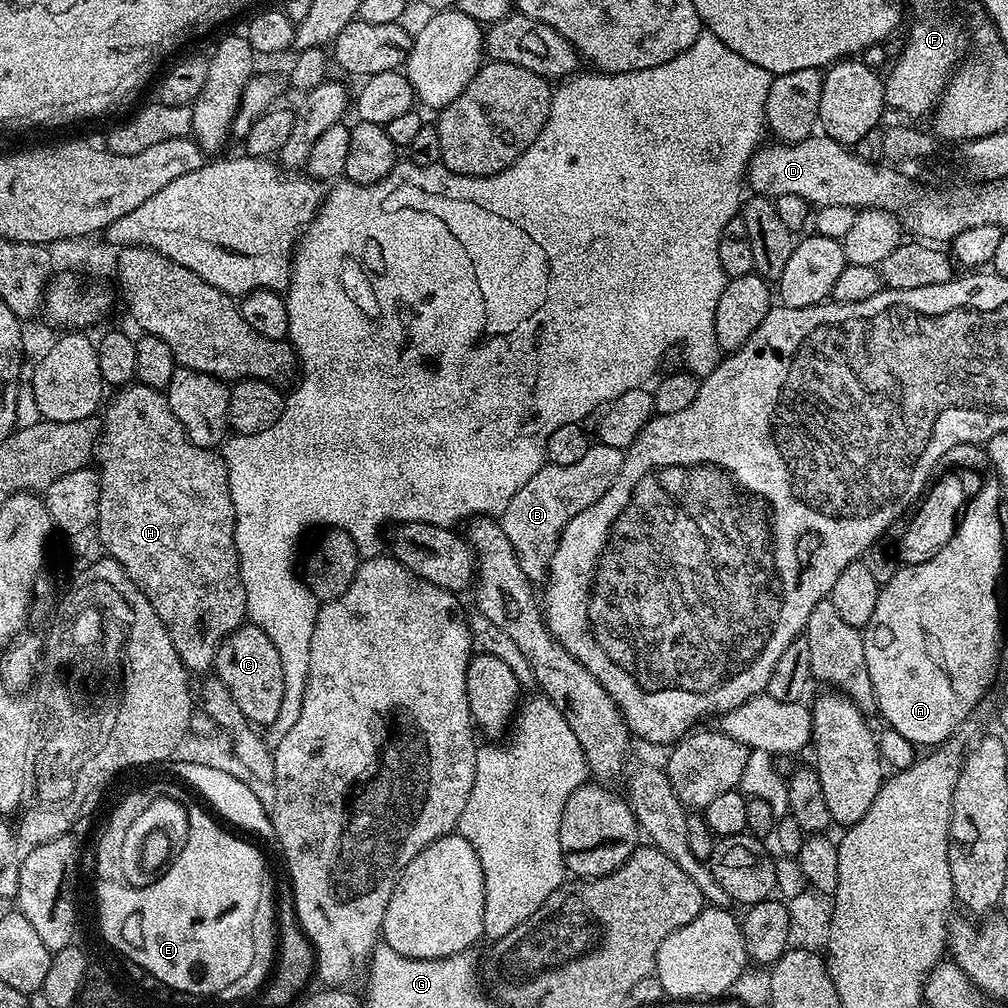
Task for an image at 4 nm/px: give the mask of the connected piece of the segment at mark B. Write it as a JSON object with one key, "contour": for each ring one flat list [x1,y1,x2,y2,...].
{"contour":[[593,443,582,462,574,462,571,466,545,463,518,494,510,498,510,506,506,506,498,519,506,538,510,538,510,546,514,546,514,554,518,554,518,566,522,566,522,574,526,574,528,580,547,581,548,567,562,530,574,514,586,510,586,506,598,502,598,498,610,490,614,478,618,478,618,470,622,470,624,453,622,448]]}

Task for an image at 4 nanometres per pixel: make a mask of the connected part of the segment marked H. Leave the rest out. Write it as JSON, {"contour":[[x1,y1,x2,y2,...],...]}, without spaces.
{"contour":[[133,382,117,391,112,401,107,401,108,413,102,416,102,431,98,441,98,471,100,474,100,501,98,502,98,518,96,524,100,528,100,540,104,543,103,551,117,560,125,577,135,587,139,588,143,599,150,602,150,606,158,614,158,618,166,626,170,634,170,642,174,642,174,650,178,650,178,658,188,669,189,673,207,673,216,663,216,651,222,641,245,623,248,614,246,602,246,586,240,569,240,559,236,549,234,530,236,519,234,518,234,502,230,498,230,482,228,471,224,465,223,455,219,451,194,446,190,438,182,430,178,418,174,418,174,410,170,410,170,402,167,395,161,389,151,388,139,382]]}

